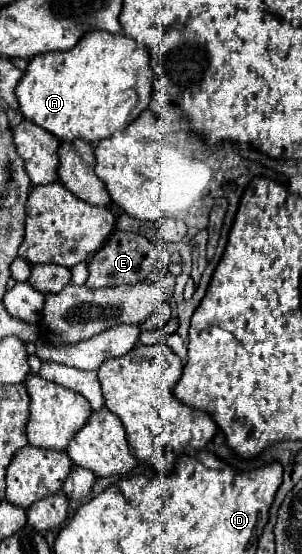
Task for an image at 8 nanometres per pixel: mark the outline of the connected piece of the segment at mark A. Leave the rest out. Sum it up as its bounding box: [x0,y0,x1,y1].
[16,30,154,142]

